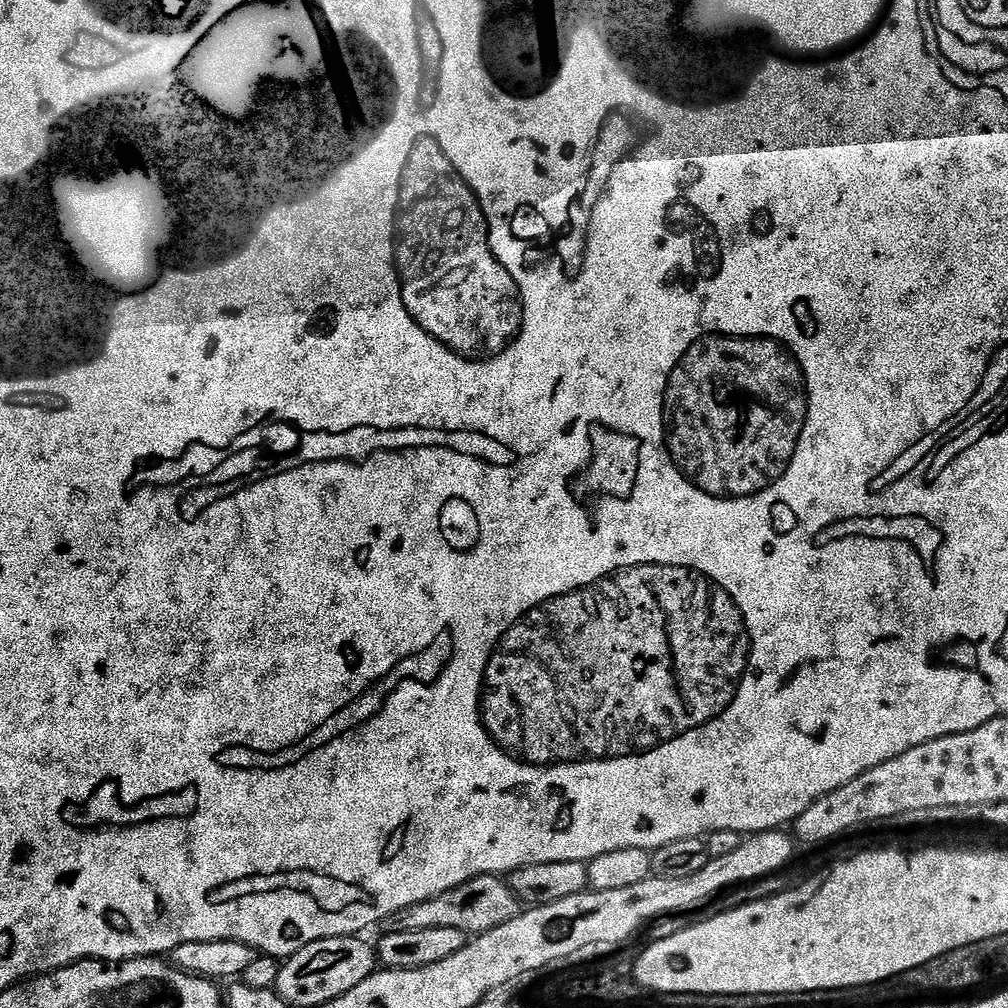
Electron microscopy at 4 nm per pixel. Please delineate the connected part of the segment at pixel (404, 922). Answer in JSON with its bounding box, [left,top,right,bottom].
[382,876,522,934]

